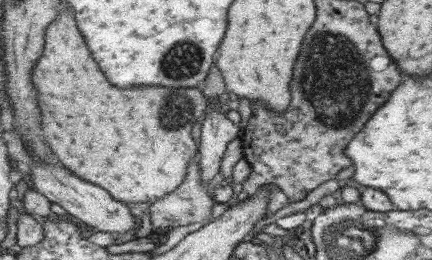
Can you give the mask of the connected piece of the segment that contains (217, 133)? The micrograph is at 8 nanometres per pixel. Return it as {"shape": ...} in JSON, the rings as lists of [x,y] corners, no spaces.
{"shape":[[[220,97],[210,100],[206,118],[201,125],[200,167],[205,182],[212,181],[220,173],[220,165],[228,143],[238,137],[240,127],[232,123],[222,110]]]}

